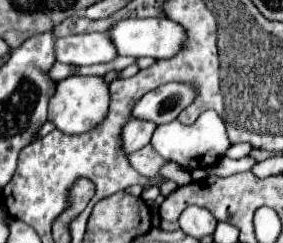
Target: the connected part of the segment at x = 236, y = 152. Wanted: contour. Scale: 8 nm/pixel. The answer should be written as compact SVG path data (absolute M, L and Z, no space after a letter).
M242 142L242 144L234 144L234 146L228 150L228 156L230 156L230 158L244 158L244 156L248 156L252 150L254 150L252 144Z

